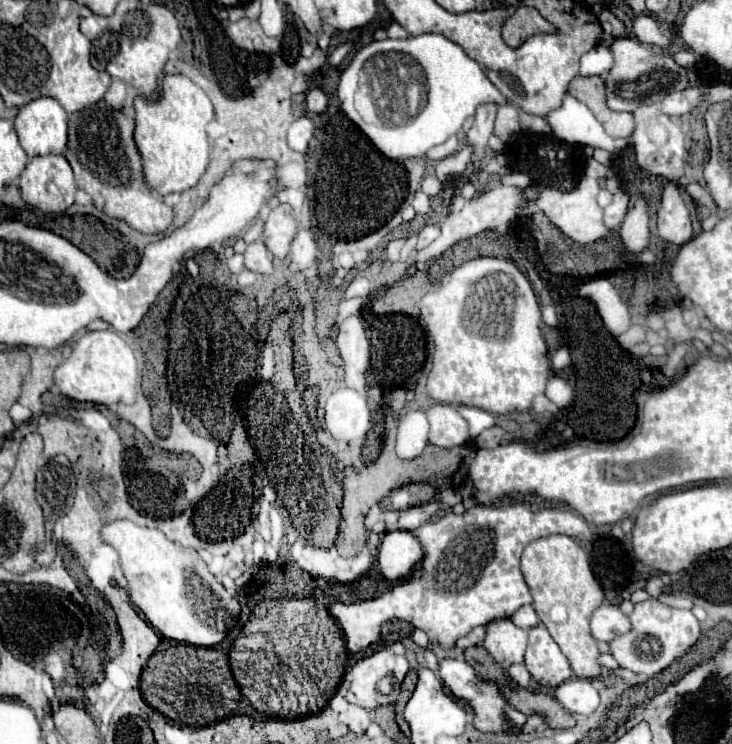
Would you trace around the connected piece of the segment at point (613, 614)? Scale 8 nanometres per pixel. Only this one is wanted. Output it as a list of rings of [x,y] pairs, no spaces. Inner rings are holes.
[[[602,604],[594,610],[590,620],[590,632],[596,640],[610,642],[612,638],[630,630],[628,616],[614,604]]]

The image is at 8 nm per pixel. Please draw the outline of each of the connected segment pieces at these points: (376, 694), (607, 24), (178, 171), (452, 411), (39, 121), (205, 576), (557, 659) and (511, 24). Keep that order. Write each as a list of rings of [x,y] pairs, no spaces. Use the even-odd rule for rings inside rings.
[[[382,648],[352,666],[352,684],[346,694],[348,702],[374,710],[380,704],[394,704],[400,684],[408,672],[406,656],[396,656],[390,648]],[[390,678],[390,692],[382,692],[382,680]]]
[[[604,12],[602,16],[602,24],[606,28],[606,32],[610,32],[612,36],[620,38],[620,36],[626,36],[626,30],[624,30],[624,24],[618,20],[618,16],[614,12]]]
[[[170,74],[162,82],[162,96],[158,100],[146,100],[138,96],[134,142],[142,156],[144,182],[158,194],[184,192],[198,184],[210,162],[210,144],[206,136],[206,124],[214,118],[214,108],[206,92],[190,78]]]
[[[434,404],[428,408],[426,414],[430,420],[430,444],[440,448],[452,448],[462,446],[470,440],[468,422],[460,416],[456,406]]]
[[[38,98],[18,110],[14,130],[28,156],[64,154],[68,112],[54,98]]]
[[[112,520],[112,522],[104,524],[100,528],[100,536],[106,544],[102,542],[100,546],[96,546],[90,554],[90,558],[88,558],[88,566],[84,566],[94,588],[96,588],[96,582],[104,582],[104,580],[108,582],[108,578],[112,578],[114,584],[118,583],[120,587],[130,592],[130,602],[140,608],[140,612],[146,616],[146,620],[160,634],[164,634],[170,640],[188,642],[188,644],[194,644],[194,646],[216,646],[218,642],[222,642],[226,638],[228,630],[236,624],[236,616],[240,616],[240,604],[210,574],[208,566],[204,564],[204,560],[200,560],[198,552],[168,540],[166,534],[160,532],[160,530],[144,528],[144,526],[138,526],[130,520]],[[114,550],[118,552],[122,569],[122,574],[115,574],[115,578],[114,572],[116,572],[118,562],[116,562],[116,552]]]
[[[538,624],[528,630],[528,650],[526,650],[526,666],[532,674],[532,678],[542,684],[556,688],[558,684],[566,682],[572,678],[572,668],[546,630],[544,624]]]
[[[520,6],[502,26],[502,38],[512,48],[520,46],[528,36],[538,32],[554,32],[554,26],[528,6]]]

